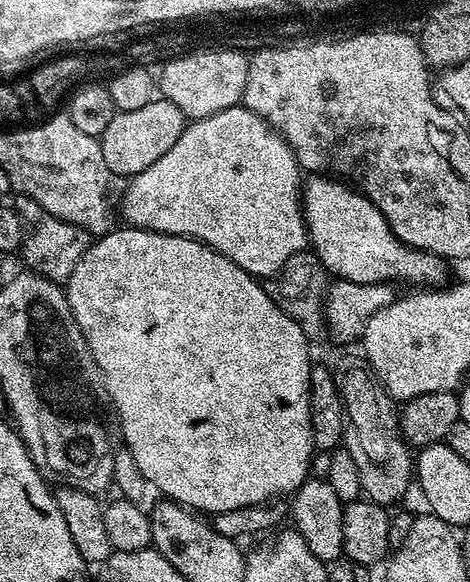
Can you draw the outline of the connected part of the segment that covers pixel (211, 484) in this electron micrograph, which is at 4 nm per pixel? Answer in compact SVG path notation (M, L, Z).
M120 226L89 243L78 266L74 266L74 274L70 274L66 282L66 295L76 325L86 338L90 354L94 354L94 362L98 362L98 370L118 417L119 435L130 454L134 454L138 470L142 470L155 491L157 488L161 492L161 497L200 514L215 514L287 497L309 479L314 453L310 430L310 370L314 357L308 353L310 337L300 329L298 322L294 322L294 318L278 310L275 302L268 297L267 287L257 277L197 240Z

